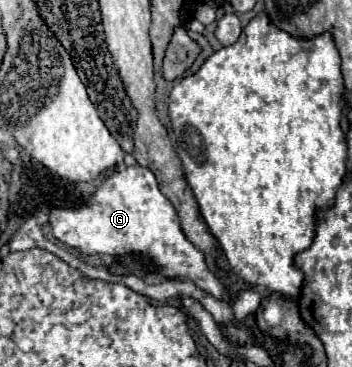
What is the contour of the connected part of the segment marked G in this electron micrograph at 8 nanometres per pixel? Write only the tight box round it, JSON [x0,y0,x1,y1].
[49,167,267,321]

